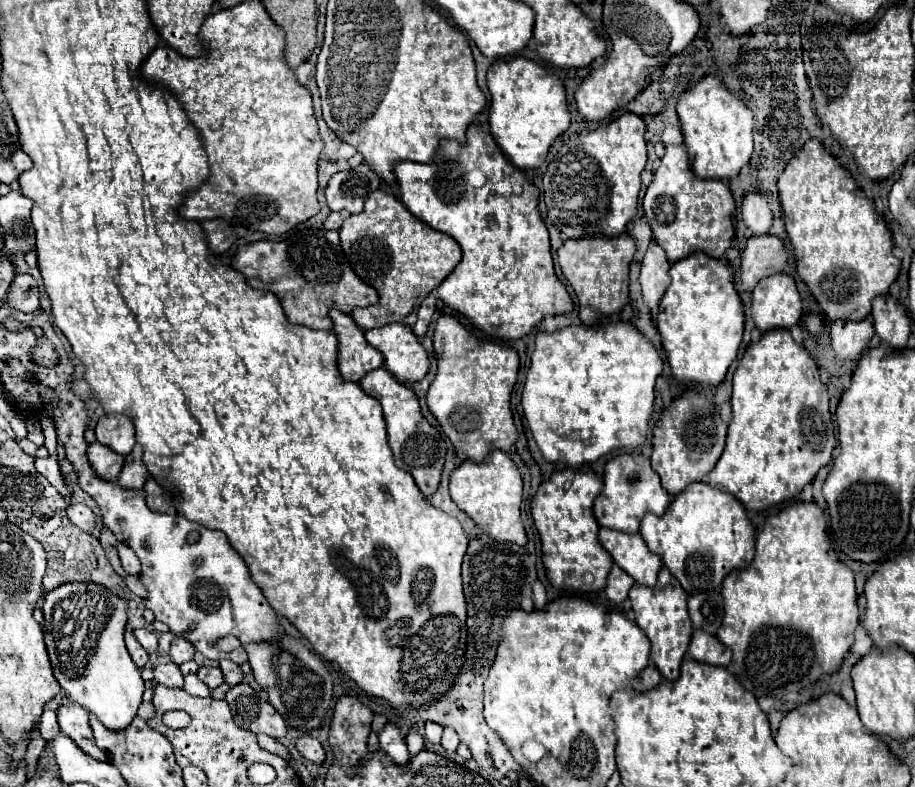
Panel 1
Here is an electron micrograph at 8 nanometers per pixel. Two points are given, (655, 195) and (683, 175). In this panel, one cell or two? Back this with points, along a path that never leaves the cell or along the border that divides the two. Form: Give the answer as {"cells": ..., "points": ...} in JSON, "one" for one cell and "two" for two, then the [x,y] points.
{"cells":"one","points":[[661,181]]}

